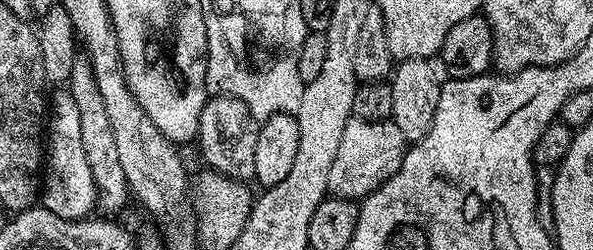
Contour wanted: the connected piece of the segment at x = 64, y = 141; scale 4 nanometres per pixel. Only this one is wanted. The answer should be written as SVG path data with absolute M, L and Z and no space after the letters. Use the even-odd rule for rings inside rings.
M58 88L54 99L49 99L48 114L54 119L48 122L48 137L44 142L44 173L41 175L41 205L48 212L67 220L82 220L91 209L95 209L98 193L92 180L92 168L88 168L88 156L84 156L84 143L80 141L80 108L76 108L76 100L72 100L69 89Z

